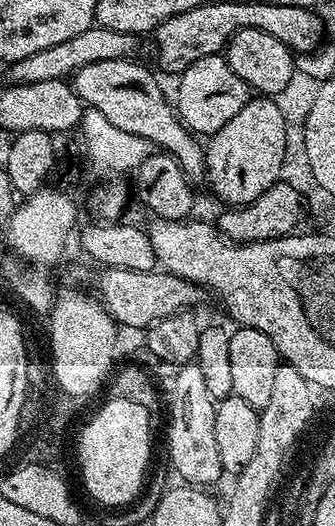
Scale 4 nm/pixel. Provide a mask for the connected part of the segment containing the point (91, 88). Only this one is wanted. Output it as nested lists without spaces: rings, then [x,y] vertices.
[[[127,57],[87,64],[72,75],[73,91],[88,109],[103,112],[103,116],[107,116],[107,120],[111,120],[115,128],[123,128],[123,132],[131,132],[135,136],[143,136],[162,151],[172,154],[190,180],[204,179],[207,174],[205,146],[197,143],[200,141],[177,117],[174,103],[165,99],[165,94],[157,83],[158,75],[152,69],[149,71],[147,67],[133,61],[132,57]]]

